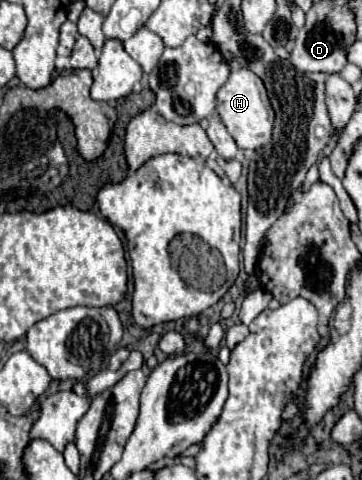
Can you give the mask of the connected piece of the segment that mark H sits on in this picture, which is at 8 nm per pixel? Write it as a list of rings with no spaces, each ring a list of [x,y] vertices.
[[[240,68],[228,76],[226,84],[216,94],[216,112],[218,112],[220,120],[224,122],[228,134],[236,140],[238,148],[256,150],[270,142],[274,112],[272,112],[272,106],[270,106],[262,80],[248,68]]]

